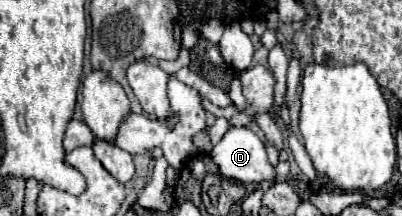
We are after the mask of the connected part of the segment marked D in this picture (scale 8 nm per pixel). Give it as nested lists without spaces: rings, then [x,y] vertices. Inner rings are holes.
[[[230,127],[210,157],[226,179],[240,183],[276,181],[276,167],[268,161],[264,143],[248,127]]]

